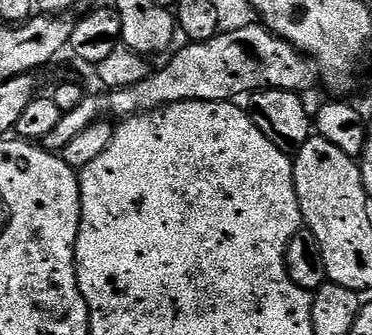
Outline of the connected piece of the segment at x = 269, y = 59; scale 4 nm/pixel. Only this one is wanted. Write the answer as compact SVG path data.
M253 22L248 28L233 32L219 32L204 43L189 42L182 48L161 71L153 70L142 81L131 83L128 87L117 86L116 91L104 91L101 95L85 94L78 106L61 114L57 127L42 140L45 151L63 152L63 147L71 148L79 135L83 135L87 127L93 127L97 121L103 120L104 115L113 115L116 121L129 119L132 115L142 115L145 111L156 111L160 107L169 107L182 101L197 99L211 103L227 103L247 97L254 91L295 91L305 93L318 83L318 72L307 55L301 55L300 50L292 43L287 43L282 37L259 22Z

